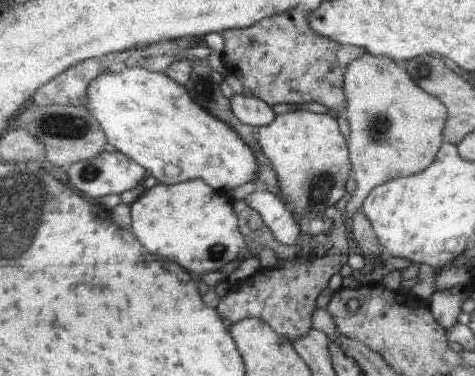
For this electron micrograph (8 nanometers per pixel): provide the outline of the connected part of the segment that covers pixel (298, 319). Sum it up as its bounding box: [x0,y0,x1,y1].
[217,205,349,341]

